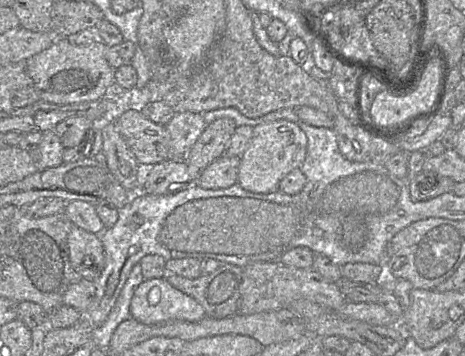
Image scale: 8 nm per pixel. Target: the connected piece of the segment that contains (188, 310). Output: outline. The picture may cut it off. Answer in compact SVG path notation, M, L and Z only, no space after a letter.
M162 277L144 280L137 287L131 300L130 315L144 324L168 320L197 322L206 316L206 311L197 300Z

